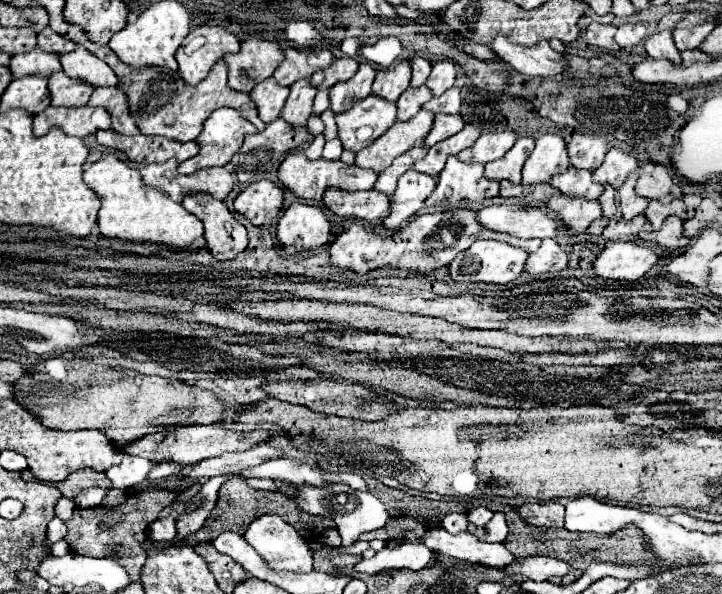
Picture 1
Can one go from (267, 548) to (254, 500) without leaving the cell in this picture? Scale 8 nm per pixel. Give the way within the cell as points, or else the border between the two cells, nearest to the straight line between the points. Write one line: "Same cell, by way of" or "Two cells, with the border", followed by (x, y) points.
Two cells, with the border (244, 536), (249, 525), (255, 519), (261, 518), (266, 514), (275, 514), (279, 515), (283, 521), (290, 523), (299, 532), (299, 535), (308, 542)

